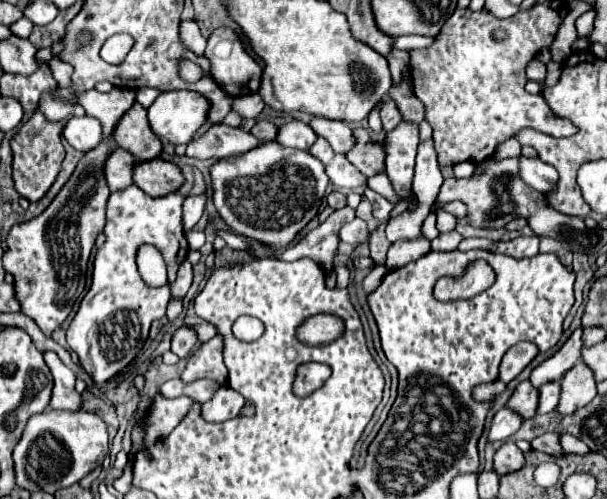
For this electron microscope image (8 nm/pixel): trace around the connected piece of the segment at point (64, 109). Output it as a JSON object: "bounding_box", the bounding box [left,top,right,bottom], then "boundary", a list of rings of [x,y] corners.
{"bounding_box":[39,92,85,120],"boundary":[[[45,92],[45,94],[41,96],[39,106],[41,106],[41,112],[47,114],[49,120],[61,120],[61,118],[65,118],[65,116],[69,116],[69,114],[76,117],[81,117],[85,114],[81,106],[69,106],[69,104],[65,104],[65,102],[53,100],[51,92]]]}

